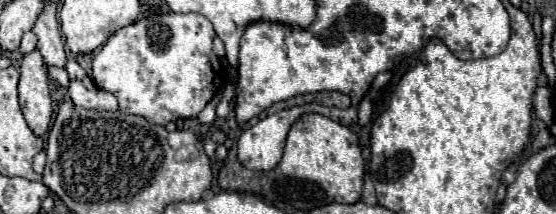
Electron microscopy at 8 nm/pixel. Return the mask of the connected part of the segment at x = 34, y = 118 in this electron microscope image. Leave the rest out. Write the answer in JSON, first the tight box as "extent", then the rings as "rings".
{"extent":[19,49,53,137],"rings":[[[37,49],[25,55],[21,61],[19,105],[29,129],[37,137],[43,137],[53,115],[53,105],[47,85],[47,69],[43,67],[43,57],[37,53]]]}

